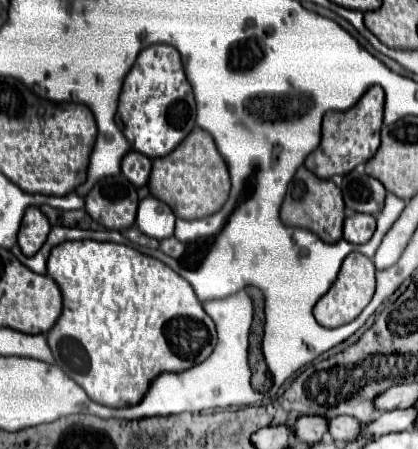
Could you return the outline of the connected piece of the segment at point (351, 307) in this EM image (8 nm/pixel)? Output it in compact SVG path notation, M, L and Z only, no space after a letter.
M350 253L344 259L334 285L316 303L316 307L314 307L316 321L322 327L340 327L340 325L346 325L346 323L354 321L364 311L364 307L370 303L370 299L374 295L374 289L376 289L376 267L372 263L372 259L368 259L362 253Z

